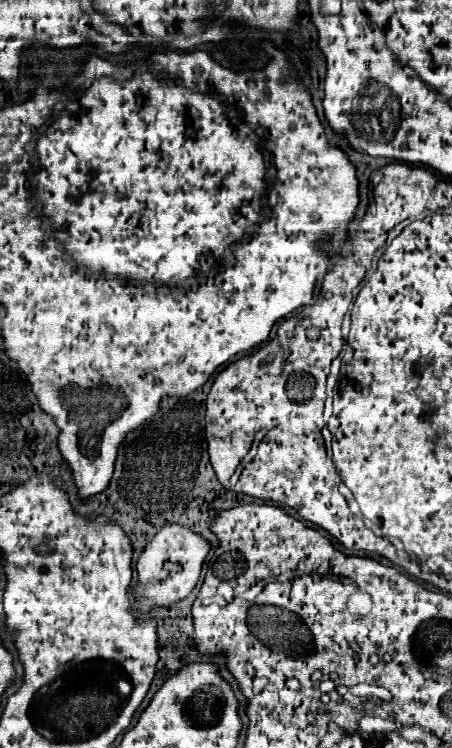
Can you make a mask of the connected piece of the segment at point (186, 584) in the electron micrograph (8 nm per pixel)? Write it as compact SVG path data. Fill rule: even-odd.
M180 523L162 527L156 533L156 537L146 545L136 565L138 577L140 577L140 585L134 591L136 609L150 611L152 607L166 607L178 599L184 599L196 585L208 551L210 551L208 539L192 531L192 527L180 525Z

